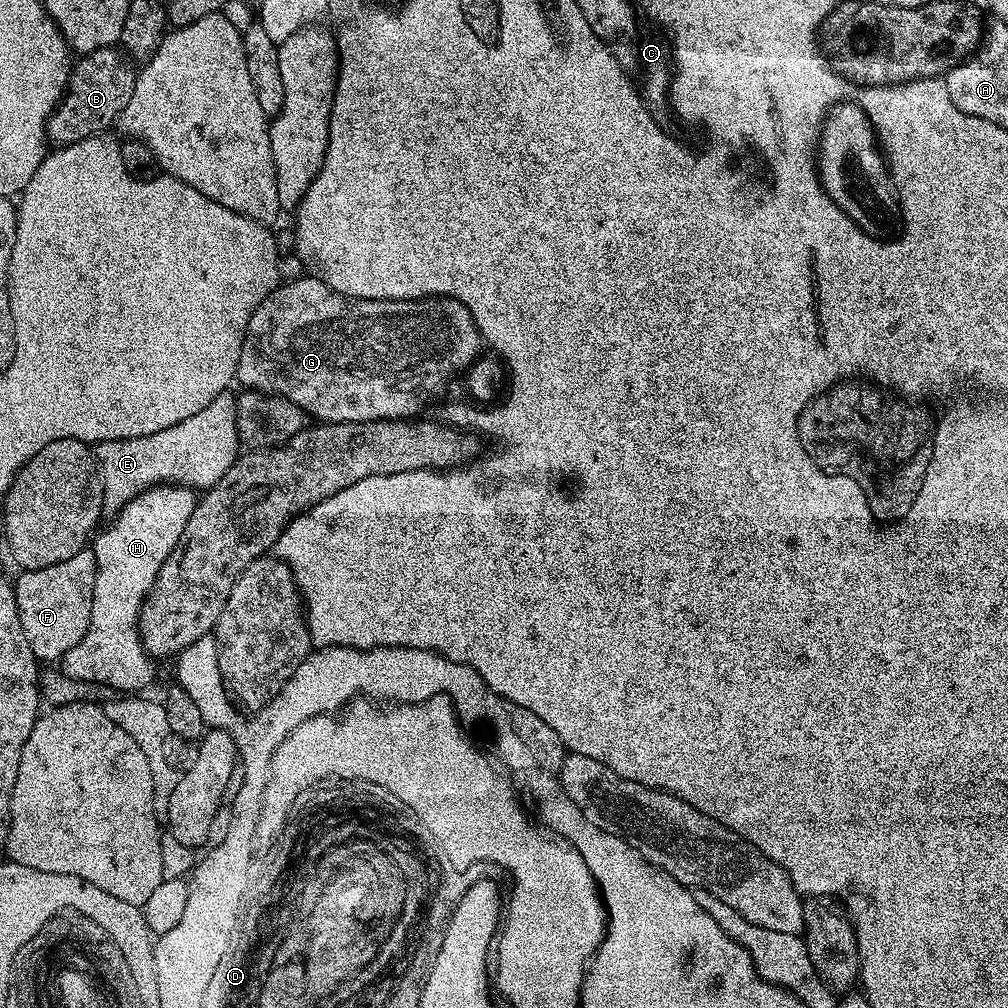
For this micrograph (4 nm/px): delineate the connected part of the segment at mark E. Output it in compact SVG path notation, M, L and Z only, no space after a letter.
M225 390L202 410L154 434L103 440L95 445L94 458L103 482L103 513L108 516L117 514L135 496L157 484L173 482L200 490L216 485L240 455L236 396L231 392Z

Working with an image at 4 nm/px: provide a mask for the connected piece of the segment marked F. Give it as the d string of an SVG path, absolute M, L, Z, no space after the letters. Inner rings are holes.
M85 550L45 570L25 569L19 574L14 585L19 618L28 644L39 661L59 661L65 652L82 640L91 621L96 556ZM44 576L52 576L54 580L46 588L42 582Z

